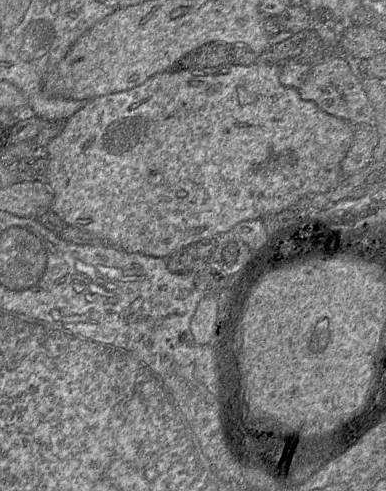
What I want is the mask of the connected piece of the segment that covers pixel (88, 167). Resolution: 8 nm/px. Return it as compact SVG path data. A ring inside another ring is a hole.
M257 61L250 65L237 65L226 62L216 67L190 67L180 71L166 70L149 77L142 84L117 93L103 95L94 98L71 117L66 120L65 126L61 133L53 138L44 148L44 155L48 158L48 166L45 174L45 182L53 194L53 202L50 210L55 212L66 225L75 226L85 230L104 241L104 244L111 245L126 252L141 253L154 257L168 258L177 251L186 246L194 245L196 242L206 238L217 236L234 228L235 225L242 221L261 219L265 215L277 214L281 211L293 207L300 198L310 193L325 193L334 189L342 180L341 161L346 156L354 136L354 125L345 120L335 117L321 110L314 102L304 100L300 97L295 88L285 87L279 80L280 64L266 63Z

